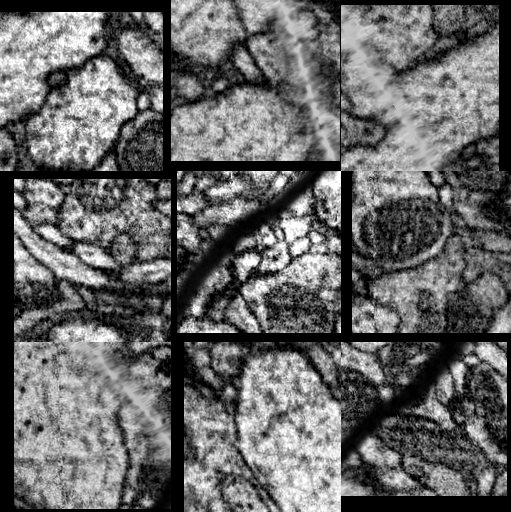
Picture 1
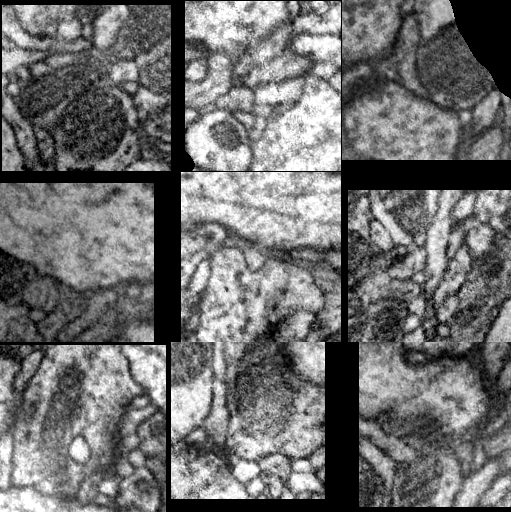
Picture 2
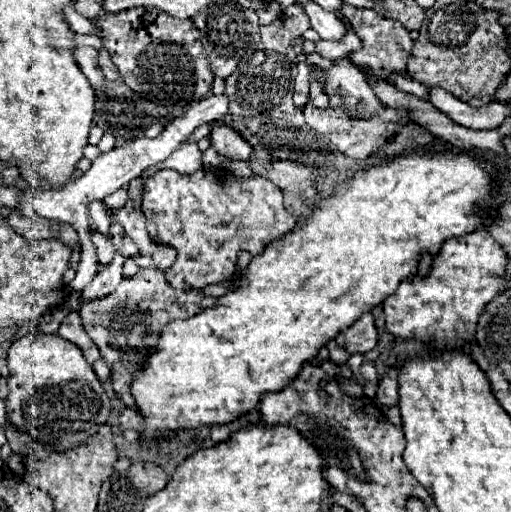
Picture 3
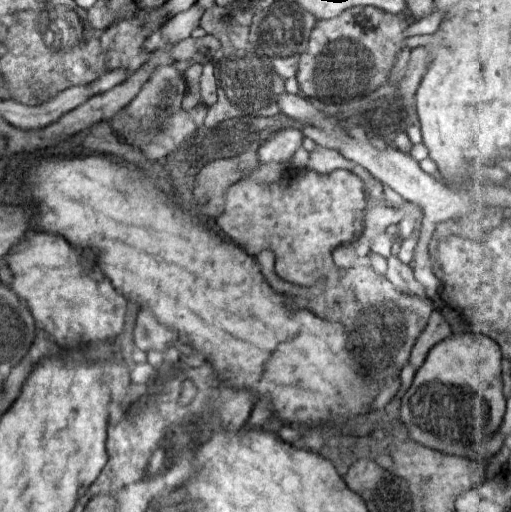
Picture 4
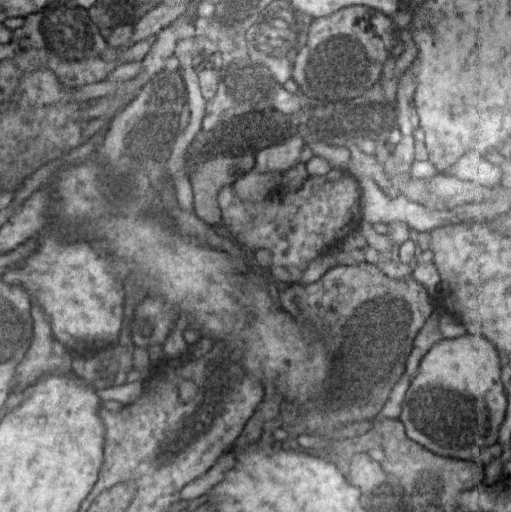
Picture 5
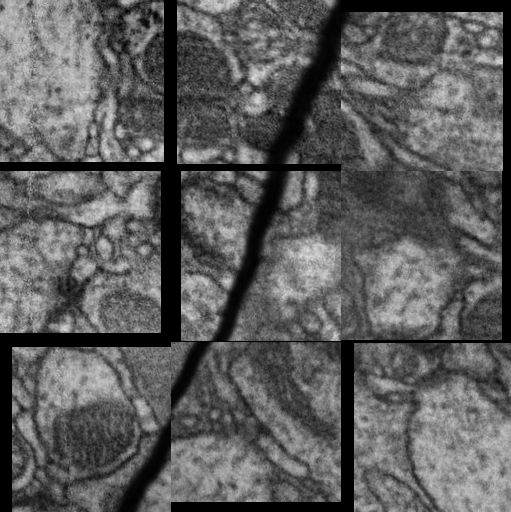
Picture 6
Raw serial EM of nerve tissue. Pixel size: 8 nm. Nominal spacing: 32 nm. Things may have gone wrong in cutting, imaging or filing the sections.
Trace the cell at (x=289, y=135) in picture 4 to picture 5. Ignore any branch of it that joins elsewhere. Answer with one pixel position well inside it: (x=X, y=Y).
(x=278, y=159)

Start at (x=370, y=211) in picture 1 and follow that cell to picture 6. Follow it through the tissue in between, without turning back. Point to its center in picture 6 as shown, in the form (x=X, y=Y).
(x=87, y=424)

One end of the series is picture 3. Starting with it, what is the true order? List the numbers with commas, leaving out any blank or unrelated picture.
3, 4, 1, 2, 5, 6

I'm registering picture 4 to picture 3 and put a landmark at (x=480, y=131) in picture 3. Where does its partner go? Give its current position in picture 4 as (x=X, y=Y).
(x=30, y=131)

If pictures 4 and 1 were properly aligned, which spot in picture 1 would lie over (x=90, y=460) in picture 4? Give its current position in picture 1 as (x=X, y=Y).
(x=252, y=445)

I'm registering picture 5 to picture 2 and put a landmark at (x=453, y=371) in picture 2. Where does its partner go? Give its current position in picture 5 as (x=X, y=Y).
(x=71, y=220)

